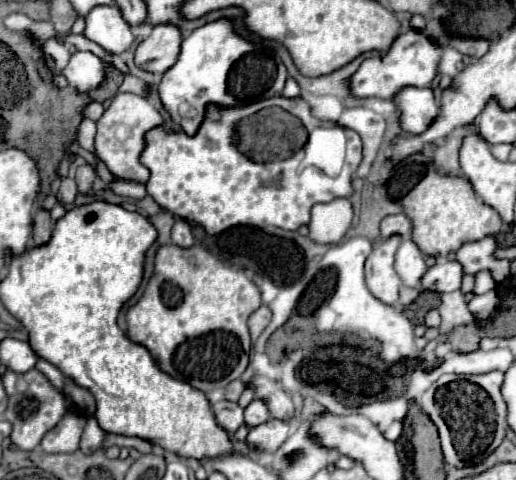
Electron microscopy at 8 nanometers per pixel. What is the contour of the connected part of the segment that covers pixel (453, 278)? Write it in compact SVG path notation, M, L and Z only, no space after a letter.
M442 260L436 266L428 268L428 272L422 278L422 288L434 290L434 292L454 292L460 288L462 276L464 276L464 270L460 262Z

